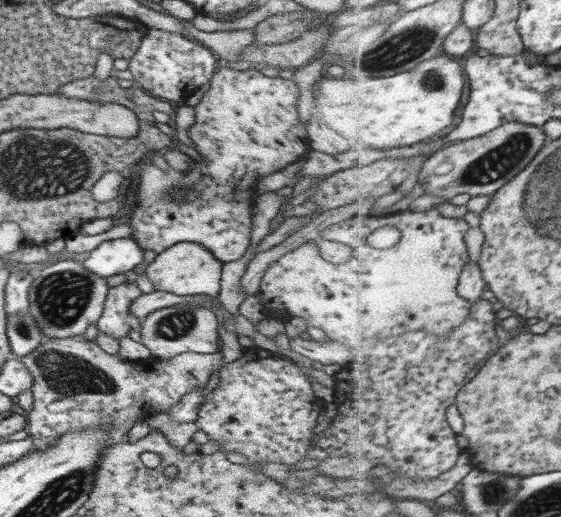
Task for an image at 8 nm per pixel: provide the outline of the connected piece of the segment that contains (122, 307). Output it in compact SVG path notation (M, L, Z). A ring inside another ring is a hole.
M132 277L123 284L108 289L102 312L95 322L98 332L118 341L118 338L127 336L130 330L139 330L140 323L132 322L128 310L133 300L140 294Z

